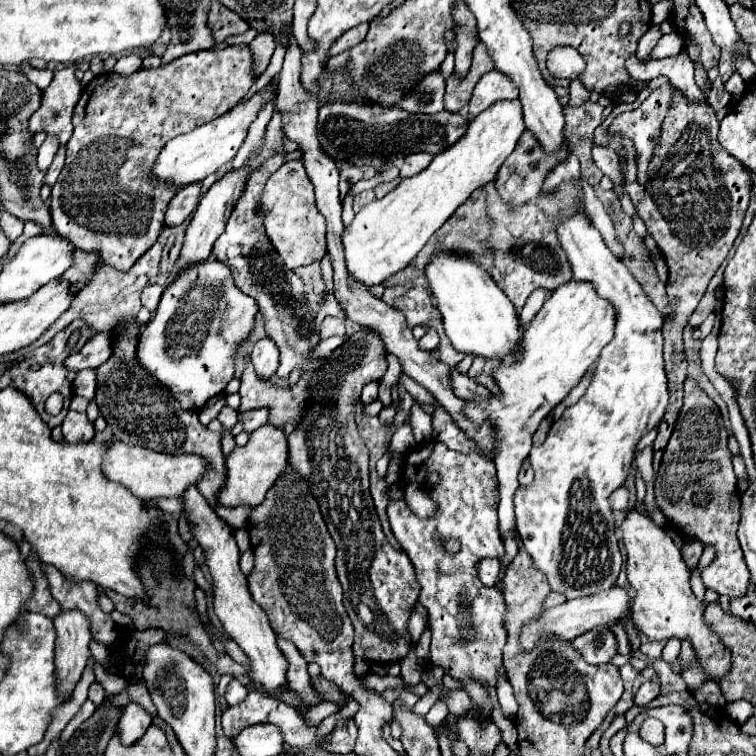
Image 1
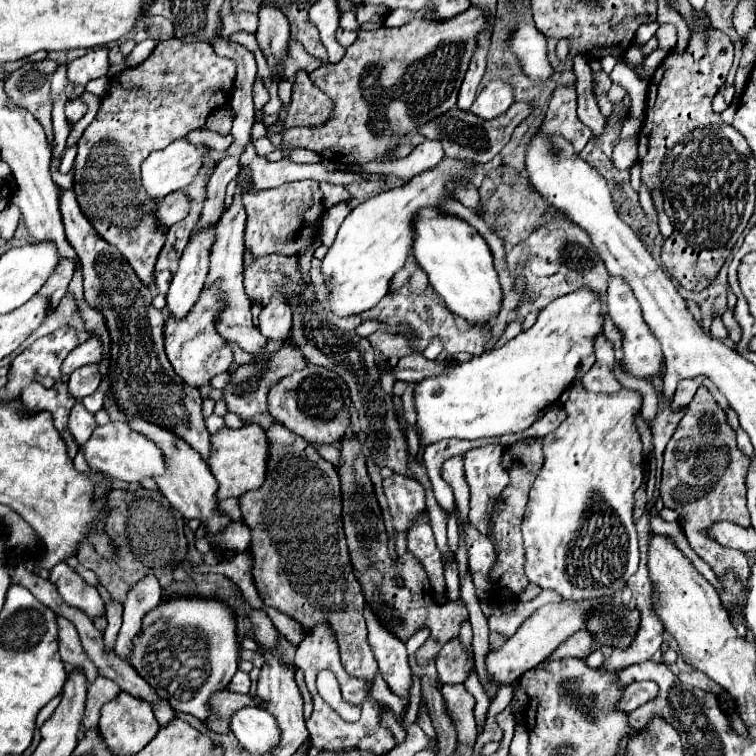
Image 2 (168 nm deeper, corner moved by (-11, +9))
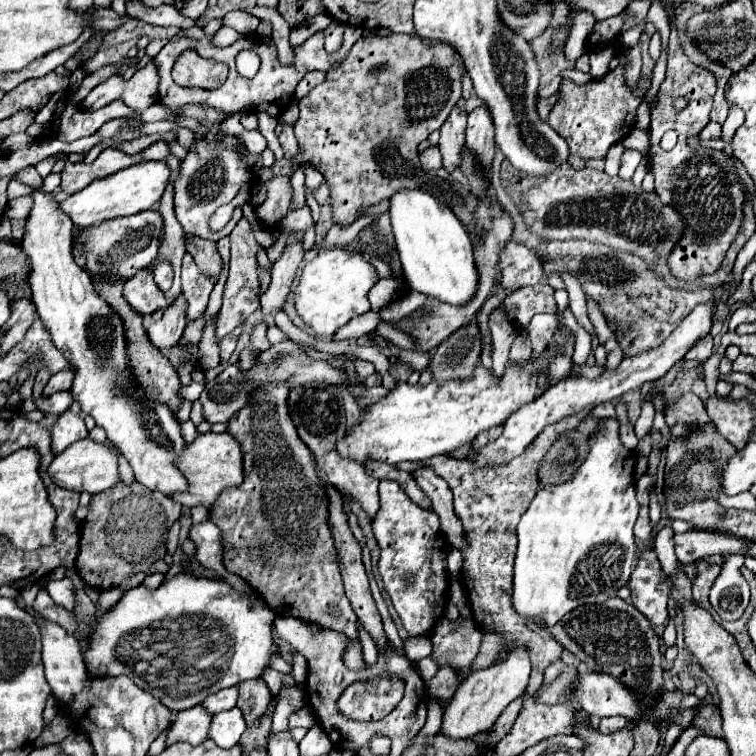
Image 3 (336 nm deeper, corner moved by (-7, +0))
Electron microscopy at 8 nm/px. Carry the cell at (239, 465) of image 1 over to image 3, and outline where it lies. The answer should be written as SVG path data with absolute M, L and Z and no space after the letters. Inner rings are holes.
M198 432L196 440L192 444L184 446L182 454L174 460L174 464L188 480L188 488L186 488L186 492L172 494L172 500L182 506L188 506L188 508L192 508L196 504L204 504L206 508L212 506L212 502L218 498L218 494L220 494L220 490L224 490L224 486L236 486L244 478L240 446L226 432L224 434Z

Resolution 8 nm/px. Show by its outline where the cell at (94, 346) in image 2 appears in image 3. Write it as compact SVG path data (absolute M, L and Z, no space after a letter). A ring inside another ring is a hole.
M60 370L58 374L54 374L48 384L44 386L44 396L52 396L54 392L62 392L62 390L70 390L72 384L72 370Z

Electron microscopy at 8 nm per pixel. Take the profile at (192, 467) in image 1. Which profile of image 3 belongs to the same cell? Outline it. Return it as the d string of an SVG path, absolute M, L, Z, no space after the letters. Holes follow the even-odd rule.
M90 438L78 440L74 444L70 444L64 452L56 454L48 466L48 474L56 486L74 490L74 492L88 492L88 494L98 494L100 490L106 490L106 488L114 486L116 482L120 482L118 458L112 452L112 448L108 444L98 444Z

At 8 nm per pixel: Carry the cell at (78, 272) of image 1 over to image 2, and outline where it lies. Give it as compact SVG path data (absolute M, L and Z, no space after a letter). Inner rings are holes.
M62 259L60 269L56 269L56 273L44 283L44 289L40 289L40 295L52 299L52 309L68 293L68 285L72 281L74 271L76 271L76 263L72 259Z

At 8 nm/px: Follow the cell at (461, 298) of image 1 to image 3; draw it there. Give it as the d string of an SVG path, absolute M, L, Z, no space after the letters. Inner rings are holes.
M402 188L390 196L390 222L402 272L410 288L448 304L464 304L478 286L474 248L464 224L438 198L424 190Z

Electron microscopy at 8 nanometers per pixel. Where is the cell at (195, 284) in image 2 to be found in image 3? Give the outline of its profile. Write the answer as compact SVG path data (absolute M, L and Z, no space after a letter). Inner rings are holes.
M180 294L176 298L174 306L164 312L162 320L158 320L158 322L154 322L146 328L146 334L148 334L148 340L160 352L164 352L180 340L184 328L186 328L186 322L184 322L184 296Z

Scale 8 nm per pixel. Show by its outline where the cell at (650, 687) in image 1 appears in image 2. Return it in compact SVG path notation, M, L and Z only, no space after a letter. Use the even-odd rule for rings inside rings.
M636 681L636 683L632 683L632 685L626 687L626 693L624 693L618 709L630 713L636 707L644 705L646 701L654 699L656 695L658 695L658 685L654 681Z

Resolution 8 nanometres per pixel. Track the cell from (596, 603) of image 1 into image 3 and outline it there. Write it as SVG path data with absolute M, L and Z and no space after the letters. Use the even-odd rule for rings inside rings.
M516 648L500 664L492 664L484 670L472 672L460 684L450 704L444 708L440 734L450 740L464 740L464 738L472 738L474 734L490 730L492 724L498 720L498 716L504 712L504 708L512 700L522 696L524 688L528 686L528 678L530 678L530 658L528 658L528 652L522 648Z

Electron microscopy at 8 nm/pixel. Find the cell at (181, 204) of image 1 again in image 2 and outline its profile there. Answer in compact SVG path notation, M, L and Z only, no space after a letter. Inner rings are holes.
M170 193L168 197L158 201L158 221L162 227L170 227L178 221L182 221L190 211L190 197L180 193Z

